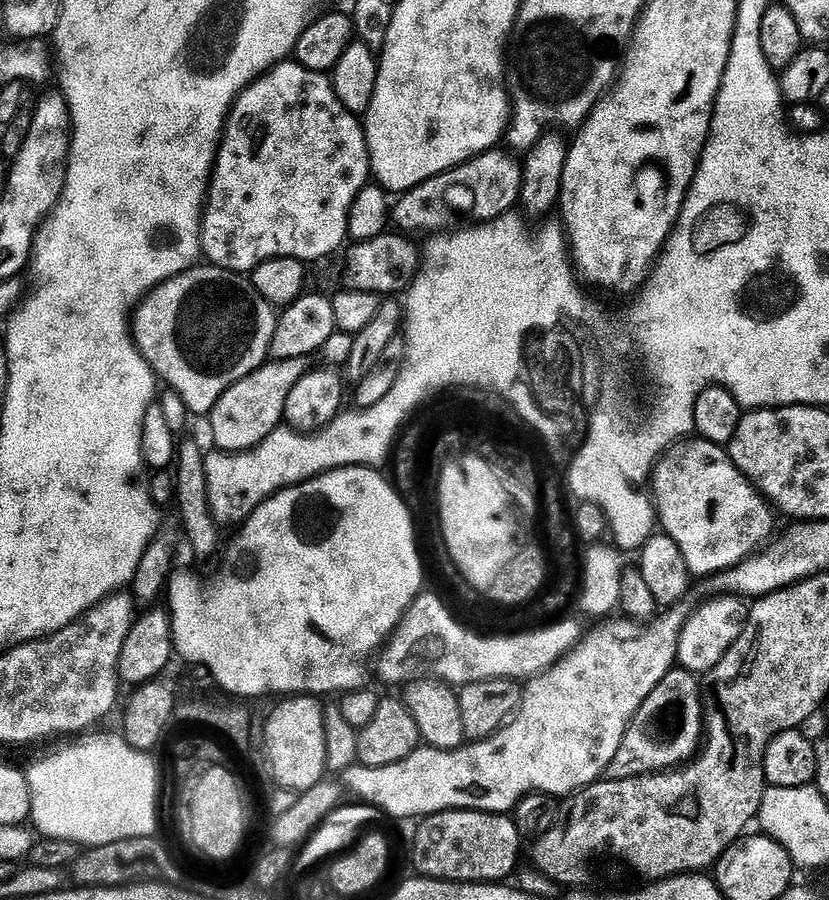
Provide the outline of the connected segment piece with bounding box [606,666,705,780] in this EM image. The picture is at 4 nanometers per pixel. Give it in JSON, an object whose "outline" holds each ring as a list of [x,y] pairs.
{"outline":[[[673,667],[642,702],[634,720],[634,728],[635,730],[637,728],[640,733],[636,733],[635,730],[627,733],[626,742],[618,747],[618,754],[614,755],[613,761],[608,766],[607,779],[625,780],[631,776],[647,776],[649,772],[672,770],[697,755],[702,744],[702,737],[705,735],[701,681],[685,668]]]}

